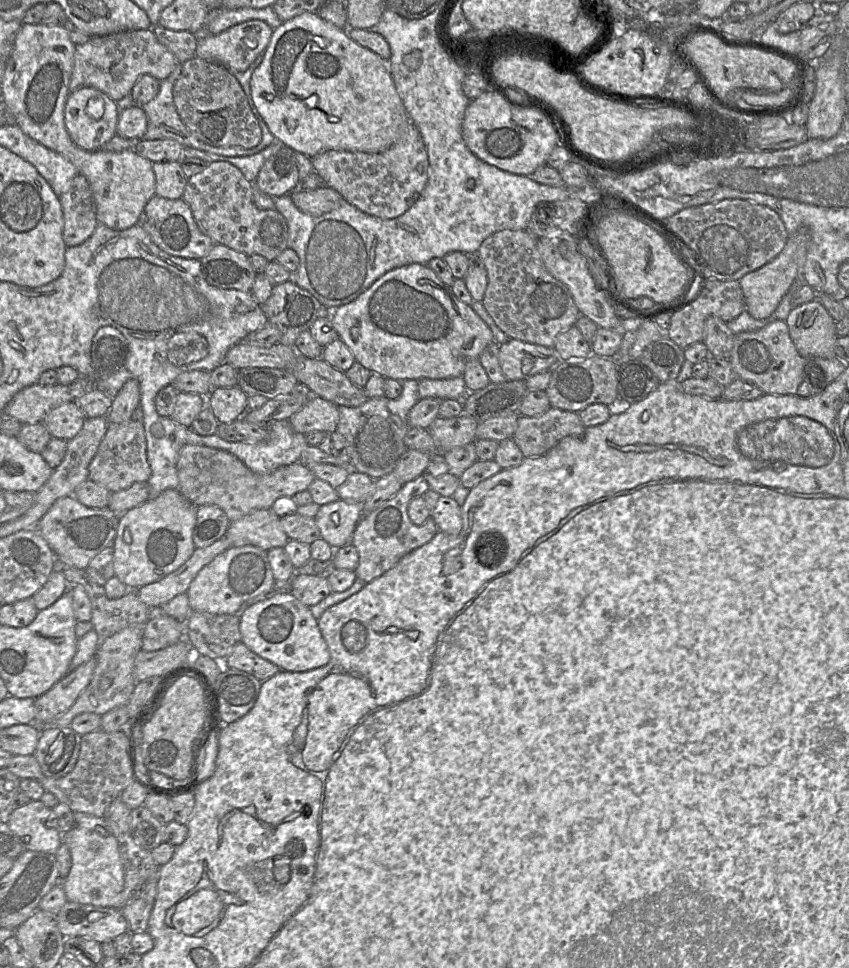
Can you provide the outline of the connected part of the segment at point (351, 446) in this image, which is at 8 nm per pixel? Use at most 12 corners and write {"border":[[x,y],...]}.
{"border":[[419,380],[338,406],[349,469],[376,480],[407,450]]}

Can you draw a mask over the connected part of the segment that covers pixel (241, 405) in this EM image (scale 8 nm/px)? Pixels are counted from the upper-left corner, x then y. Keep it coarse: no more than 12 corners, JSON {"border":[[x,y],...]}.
{"border":[[239,386],[213,388],[207,405],[220,424],[248,411]]}

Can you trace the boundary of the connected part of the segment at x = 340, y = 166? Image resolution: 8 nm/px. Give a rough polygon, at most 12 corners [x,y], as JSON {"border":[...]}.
{"border":[[413,122],[383,152],[328,150],[325,186],[381,219],[404,214],[429,177]]}

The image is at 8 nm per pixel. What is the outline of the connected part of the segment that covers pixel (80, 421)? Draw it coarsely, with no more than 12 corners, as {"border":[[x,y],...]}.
{"border":[[65,402],[41,422],[52,438],[71,440],[86,416]]}

